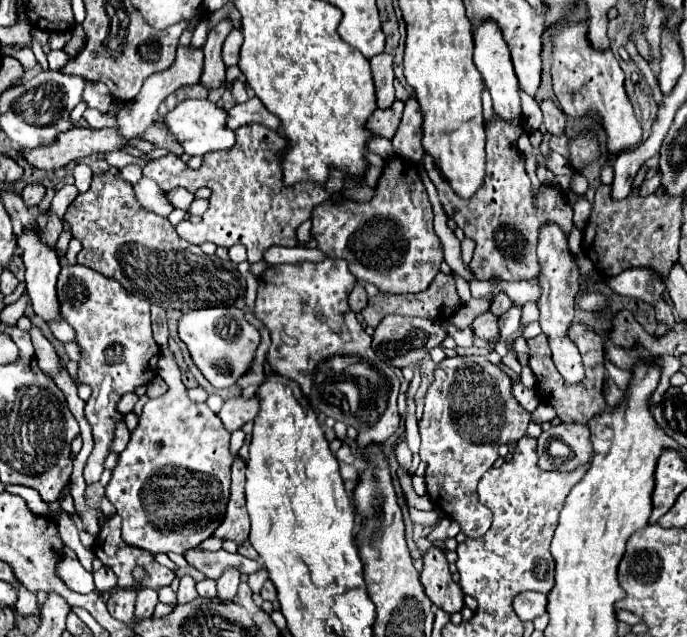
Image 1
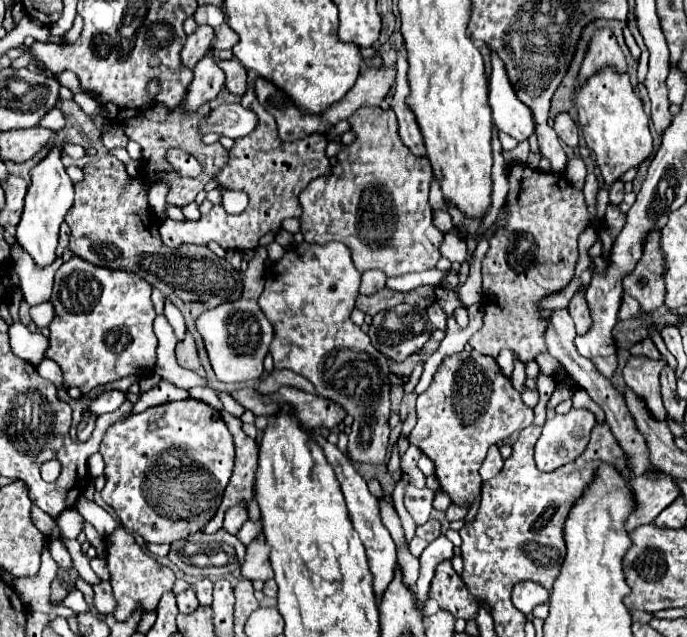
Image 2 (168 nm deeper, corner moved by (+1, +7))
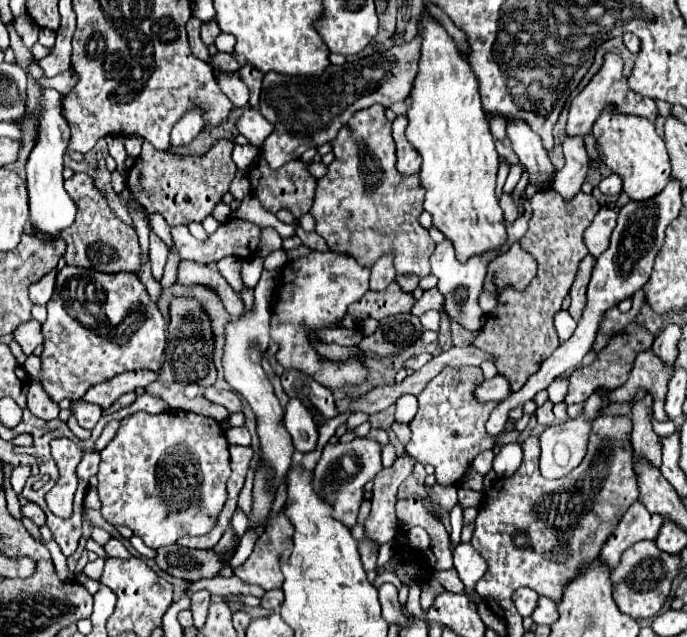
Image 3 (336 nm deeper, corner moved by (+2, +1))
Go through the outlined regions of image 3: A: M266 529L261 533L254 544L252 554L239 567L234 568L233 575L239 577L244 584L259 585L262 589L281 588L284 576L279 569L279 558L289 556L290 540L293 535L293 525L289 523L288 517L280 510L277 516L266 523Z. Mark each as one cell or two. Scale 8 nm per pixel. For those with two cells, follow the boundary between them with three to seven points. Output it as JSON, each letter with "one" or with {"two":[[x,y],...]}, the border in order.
{"A":"one"}

